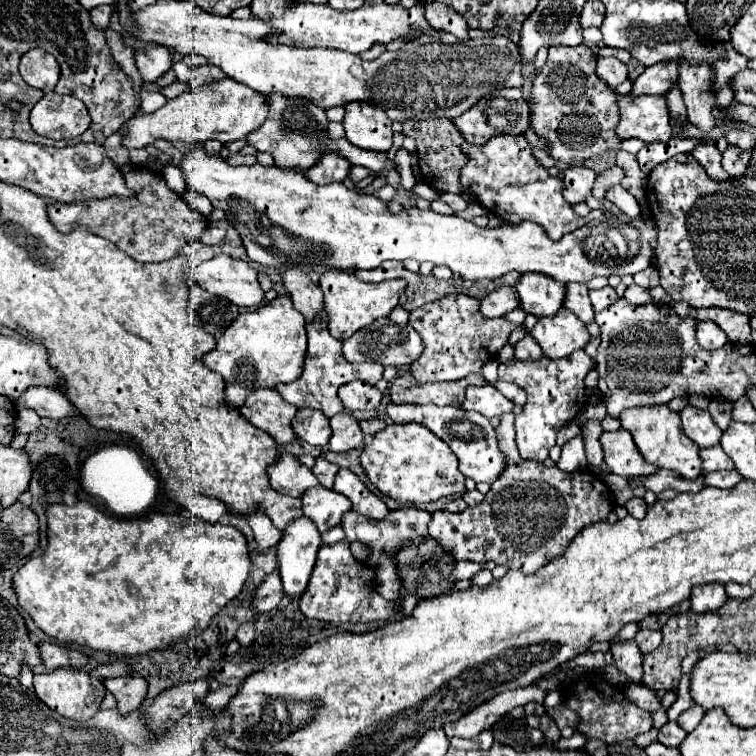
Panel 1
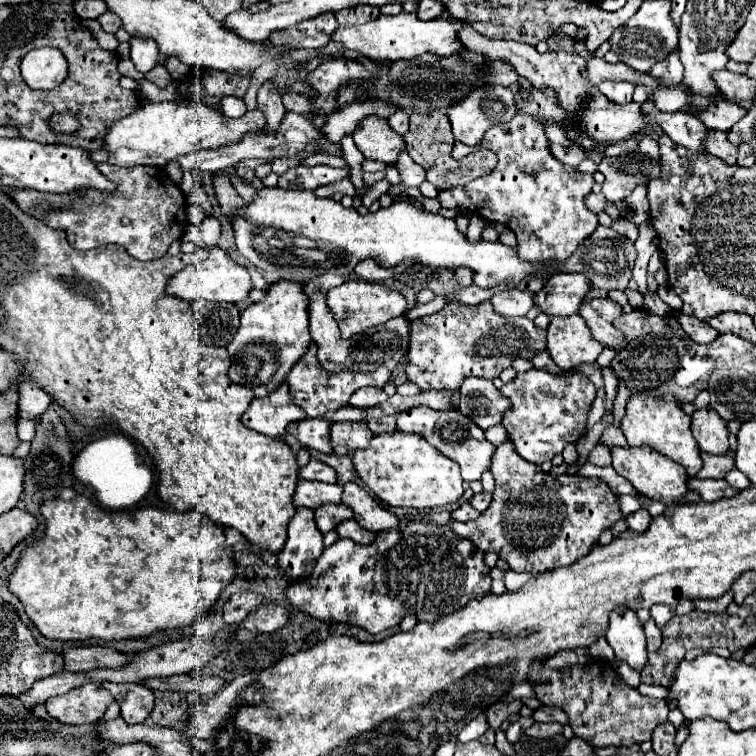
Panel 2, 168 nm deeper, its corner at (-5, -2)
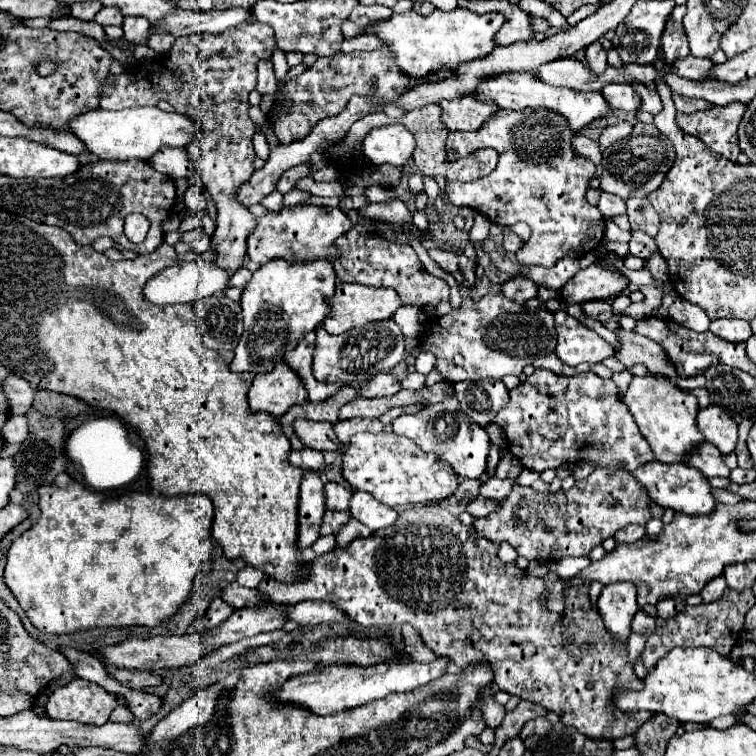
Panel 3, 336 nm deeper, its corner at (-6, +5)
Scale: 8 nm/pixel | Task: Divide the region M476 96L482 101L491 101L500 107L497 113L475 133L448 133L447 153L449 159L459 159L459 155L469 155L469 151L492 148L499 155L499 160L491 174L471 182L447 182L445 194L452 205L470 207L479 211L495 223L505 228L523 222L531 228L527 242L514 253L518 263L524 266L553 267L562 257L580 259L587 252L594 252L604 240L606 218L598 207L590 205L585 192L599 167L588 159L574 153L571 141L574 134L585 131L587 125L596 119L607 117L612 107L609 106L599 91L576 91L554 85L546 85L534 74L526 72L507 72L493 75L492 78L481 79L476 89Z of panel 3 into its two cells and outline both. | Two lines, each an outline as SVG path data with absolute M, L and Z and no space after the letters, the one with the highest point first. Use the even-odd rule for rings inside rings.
M507 72L493 75L492 78L481 79L476 89L476 96L482 101L491 101L500 109L546 109L561 115L570 126L573 134L580 134L585 131L587 125L596 119L607 117L612 107L609 106L602 93L599 91L576 91L554 85L546 85L544 81L538 80L534 74L526 72Z
M499 109L497 113L475 133L448 133L447 153L449 159L459 159L459 155L469 155L469 151L476 149L492 148L499 155L499 160L491 174L471 182L447 182L445 194L452 205L456 207L470 207L479 211L495 223L505 228L523 222L531 228L531 235L527 242L514 253L518 263L524 266L553 267L562 257L580 259L587 252L594 252L604 240L606 218L600 213L598 207L590 205L585 198L585 192L599 167L588 159L574 153L571 141L574 134L570 131L568 121L546 109Z

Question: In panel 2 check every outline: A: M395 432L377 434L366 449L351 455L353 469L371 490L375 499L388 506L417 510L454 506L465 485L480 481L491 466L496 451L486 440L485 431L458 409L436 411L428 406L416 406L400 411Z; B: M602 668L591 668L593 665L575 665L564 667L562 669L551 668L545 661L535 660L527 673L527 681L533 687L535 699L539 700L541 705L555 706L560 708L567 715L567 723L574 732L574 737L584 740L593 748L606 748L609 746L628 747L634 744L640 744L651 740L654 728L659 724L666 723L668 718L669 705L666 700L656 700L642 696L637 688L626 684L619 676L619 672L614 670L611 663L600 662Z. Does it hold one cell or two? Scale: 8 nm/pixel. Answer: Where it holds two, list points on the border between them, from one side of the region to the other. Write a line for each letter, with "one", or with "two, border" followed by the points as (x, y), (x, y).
A: two, border (396, 429), (419, 435), (438, 451), (449, 457), (457, 465), (461, 478), (466, 483)
B: one

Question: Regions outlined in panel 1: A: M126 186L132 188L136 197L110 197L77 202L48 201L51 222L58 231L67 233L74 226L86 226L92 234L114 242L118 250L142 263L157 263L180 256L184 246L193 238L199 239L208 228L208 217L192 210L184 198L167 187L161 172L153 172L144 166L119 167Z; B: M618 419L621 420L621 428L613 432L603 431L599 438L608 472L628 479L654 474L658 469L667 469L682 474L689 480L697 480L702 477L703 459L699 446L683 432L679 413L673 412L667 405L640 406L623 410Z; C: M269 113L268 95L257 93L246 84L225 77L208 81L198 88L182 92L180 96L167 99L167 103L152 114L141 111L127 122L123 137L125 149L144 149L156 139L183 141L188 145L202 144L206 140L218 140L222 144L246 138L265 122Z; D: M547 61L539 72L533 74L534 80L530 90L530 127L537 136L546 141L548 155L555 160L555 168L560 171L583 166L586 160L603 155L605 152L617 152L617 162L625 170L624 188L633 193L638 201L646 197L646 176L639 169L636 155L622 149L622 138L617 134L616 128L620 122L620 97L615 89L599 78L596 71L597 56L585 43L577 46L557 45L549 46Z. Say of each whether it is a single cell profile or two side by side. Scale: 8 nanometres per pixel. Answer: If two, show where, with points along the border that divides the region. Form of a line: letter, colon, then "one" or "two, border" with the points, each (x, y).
A: one
B: two, border (621, 427), (624, 427), (630, 433), (640, 455), (657, 469)
C: one
D: one

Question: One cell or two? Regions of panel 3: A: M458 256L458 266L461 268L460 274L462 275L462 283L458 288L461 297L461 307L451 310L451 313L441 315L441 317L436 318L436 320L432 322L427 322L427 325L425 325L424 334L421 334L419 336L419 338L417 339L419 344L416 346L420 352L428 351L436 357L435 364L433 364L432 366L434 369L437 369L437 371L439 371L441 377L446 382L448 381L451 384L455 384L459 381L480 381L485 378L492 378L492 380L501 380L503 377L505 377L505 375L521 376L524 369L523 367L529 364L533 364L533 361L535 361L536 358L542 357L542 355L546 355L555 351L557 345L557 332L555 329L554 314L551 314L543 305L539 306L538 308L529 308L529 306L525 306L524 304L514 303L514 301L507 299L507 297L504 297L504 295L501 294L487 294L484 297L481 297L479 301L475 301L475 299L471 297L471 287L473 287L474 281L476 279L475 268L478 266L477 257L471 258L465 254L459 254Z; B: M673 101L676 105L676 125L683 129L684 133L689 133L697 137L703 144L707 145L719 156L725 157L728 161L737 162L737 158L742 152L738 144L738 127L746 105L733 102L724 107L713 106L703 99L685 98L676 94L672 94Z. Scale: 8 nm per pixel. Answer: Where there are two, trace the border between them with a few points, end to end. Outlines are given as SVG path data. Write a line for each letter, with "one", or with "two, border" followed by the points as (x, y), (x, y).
A: one
B: two, border (713, 106), (692, 113), (676, 113)

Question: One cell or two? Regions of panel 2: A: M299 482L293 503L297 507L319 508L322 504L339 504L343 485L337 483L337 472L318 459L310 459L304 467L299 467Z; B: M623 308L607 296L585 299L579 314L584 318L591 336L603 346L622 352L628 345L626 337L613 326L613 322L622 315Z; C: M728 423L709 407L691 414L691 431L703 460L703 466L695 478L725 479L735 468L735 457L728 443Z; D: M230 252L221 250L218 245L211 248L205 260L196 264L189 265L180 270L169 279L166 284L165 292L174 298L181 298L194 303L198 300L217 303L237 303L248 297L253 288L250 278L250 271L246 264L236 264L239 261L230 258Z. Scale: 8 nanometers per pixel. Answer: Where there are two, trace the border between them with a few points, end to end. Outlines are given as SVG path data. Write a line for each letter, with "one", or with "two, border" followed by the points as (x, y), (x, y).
A: two, border (299, 479), (318, 481), (336, 483)
B: two, border (588, 300), (589, 305), (593, 309), (604, 319), (612, 323)
C: two, border (729, 450), (724, 454), (701, 453)
D: one

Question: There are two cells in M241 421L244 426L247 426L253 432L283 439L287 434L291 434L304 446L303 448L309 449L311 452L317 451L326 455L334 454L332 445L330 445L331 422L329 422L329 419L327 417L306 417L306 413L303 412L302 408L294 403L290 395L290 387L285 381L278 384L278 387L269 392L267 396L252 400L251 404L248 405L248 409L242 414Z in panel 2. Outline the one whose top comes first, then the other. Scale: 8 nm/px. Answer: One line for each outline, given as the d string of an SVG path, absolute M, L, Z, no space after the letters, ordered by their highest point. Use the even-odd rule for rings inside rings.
M283 381L267 396L252 400L241 421L253 432L284 439L289 424L304 418L307 418L306 413L294 403L290 387Z
M327 417L304 418L289 424L287 434L291 434L303 448L317 451L326 455L333 455L330 445L331 422Z

